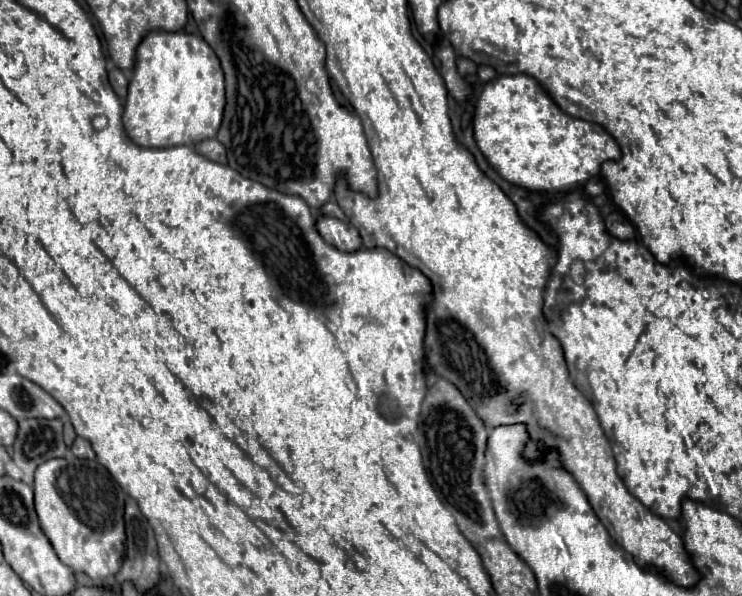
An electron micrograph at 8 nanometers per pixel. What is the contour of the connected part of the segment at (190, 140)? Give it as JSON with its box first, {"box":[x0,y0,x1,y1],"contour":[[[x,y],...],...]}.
{"box":[123,32,225,148],"contour":[[[149,32],[137,48],[137,62],[129,82],[129,94],[123,114],[125,132],[139,146],[167,148],[167,146],[195,146],[201,140],[215,138],[223,120],[225,108],[225,80],[217,54],[209,44],[185,32]]]}

